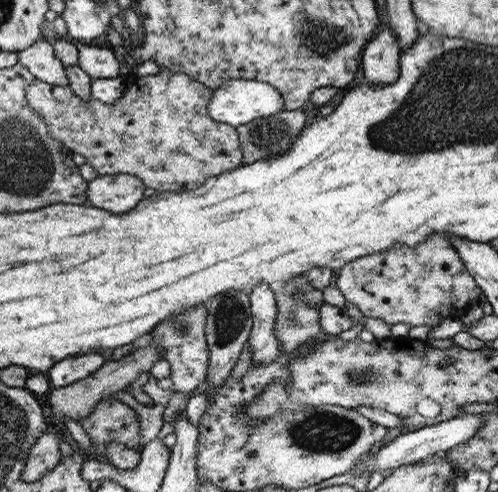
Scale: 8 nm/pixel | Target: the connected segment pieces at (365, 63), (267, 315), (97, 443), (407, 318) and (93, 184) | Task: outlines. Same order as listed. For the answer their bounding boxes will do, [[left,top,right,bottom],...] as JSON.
[[362,24,400,86],[248,284,283,365],[78,398,144,454],[336,234,482,326],[88,174,145,212]]

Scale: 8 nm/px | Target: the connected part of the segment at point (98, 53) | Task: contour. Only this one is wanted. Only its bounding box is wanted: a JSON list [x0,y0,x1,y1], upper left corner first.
[78,45,120,78]

